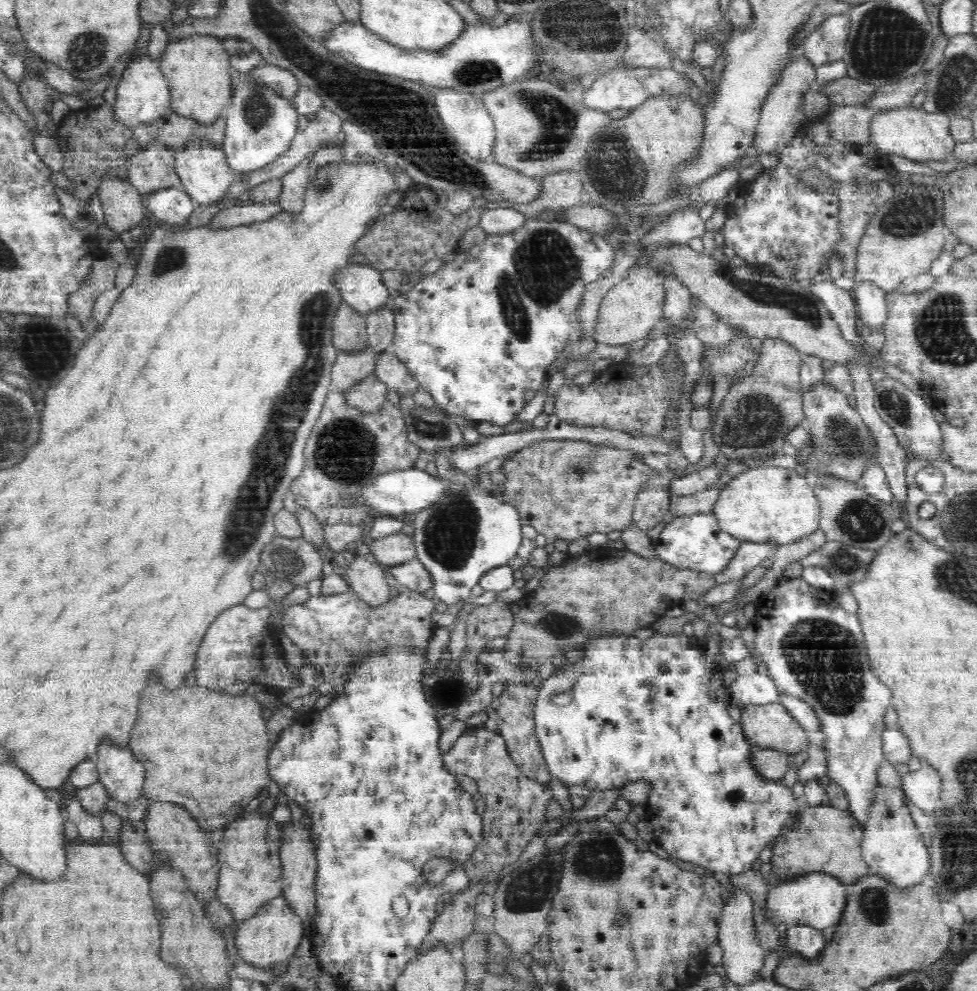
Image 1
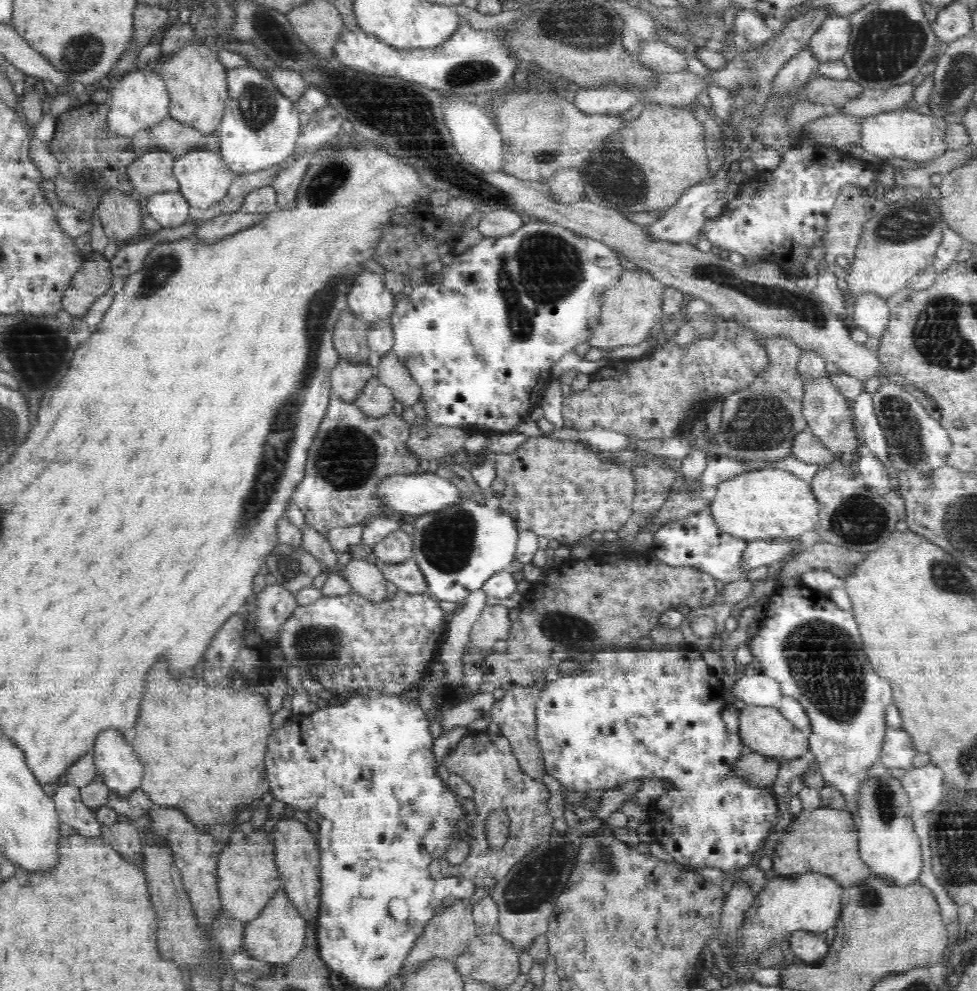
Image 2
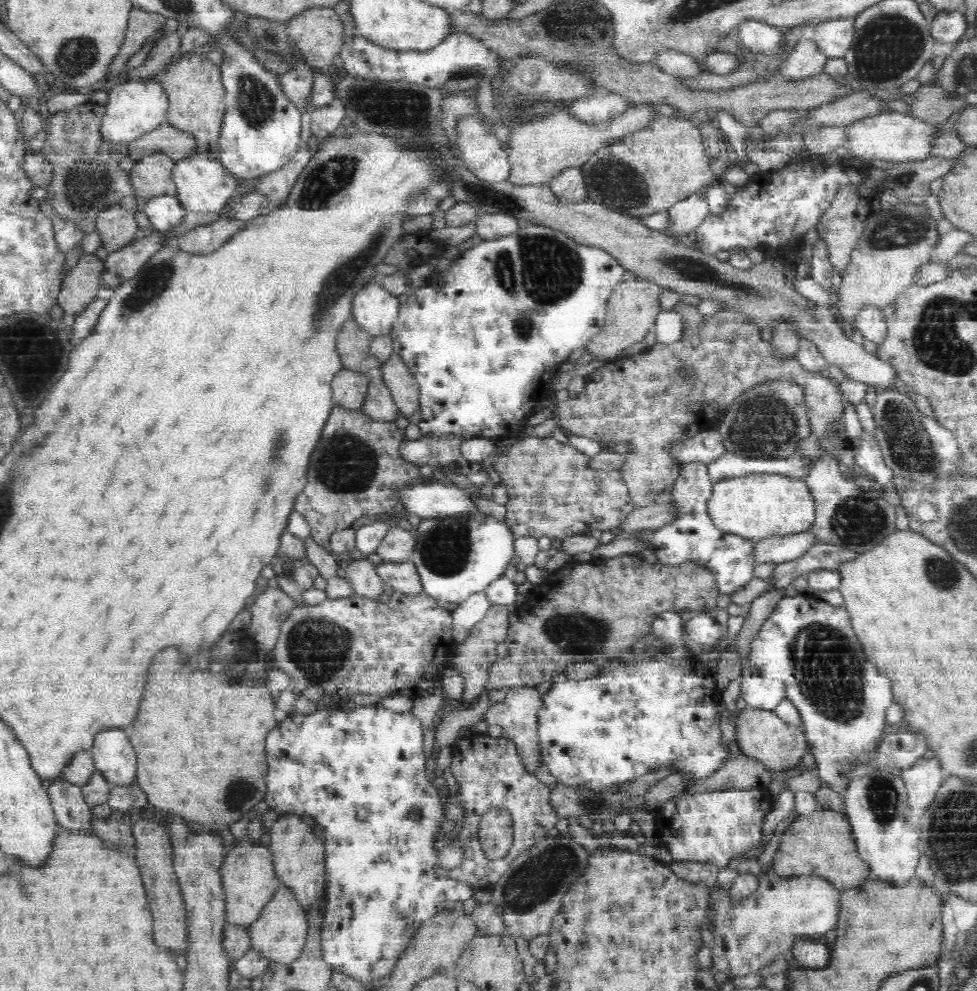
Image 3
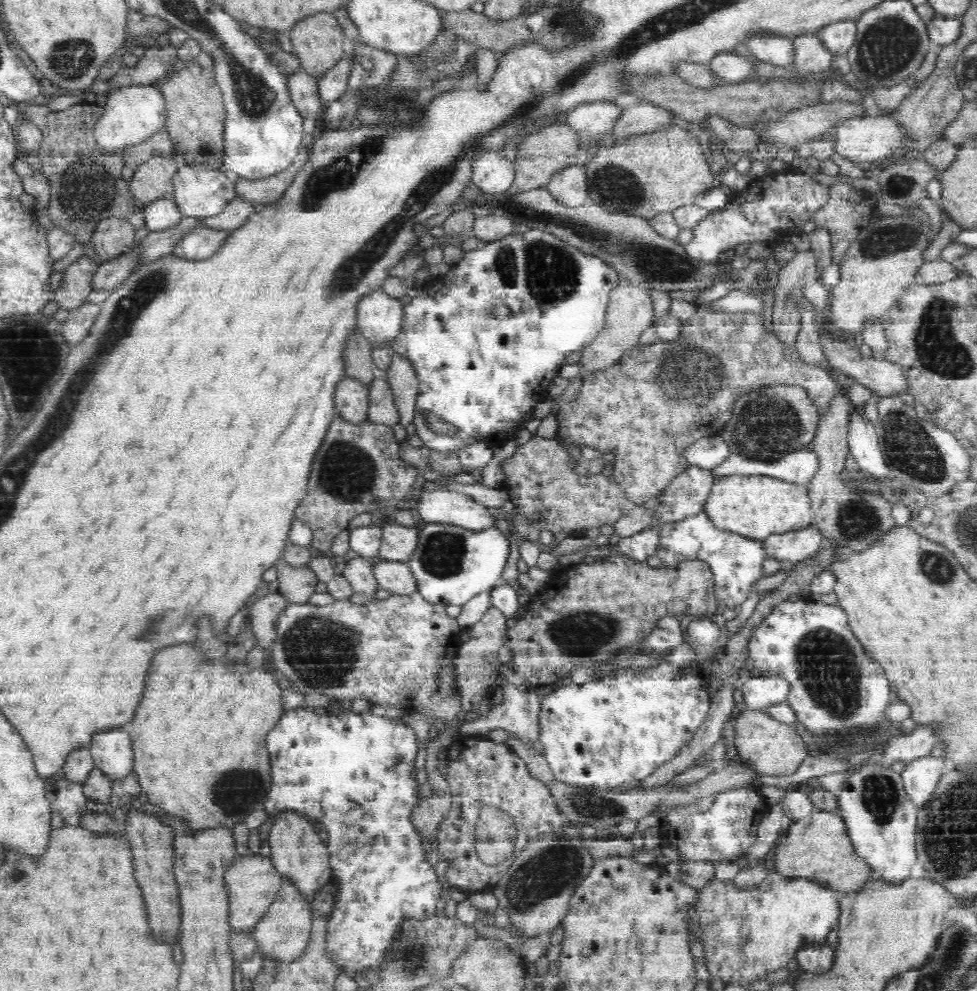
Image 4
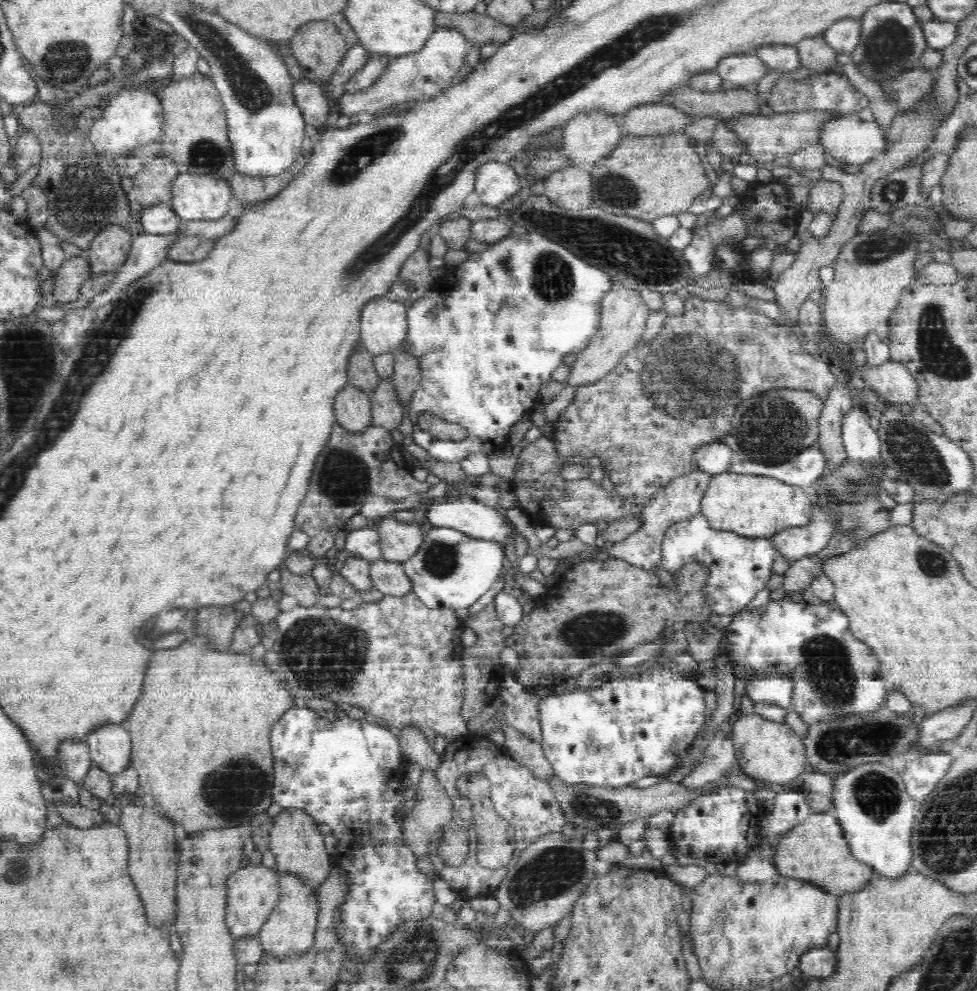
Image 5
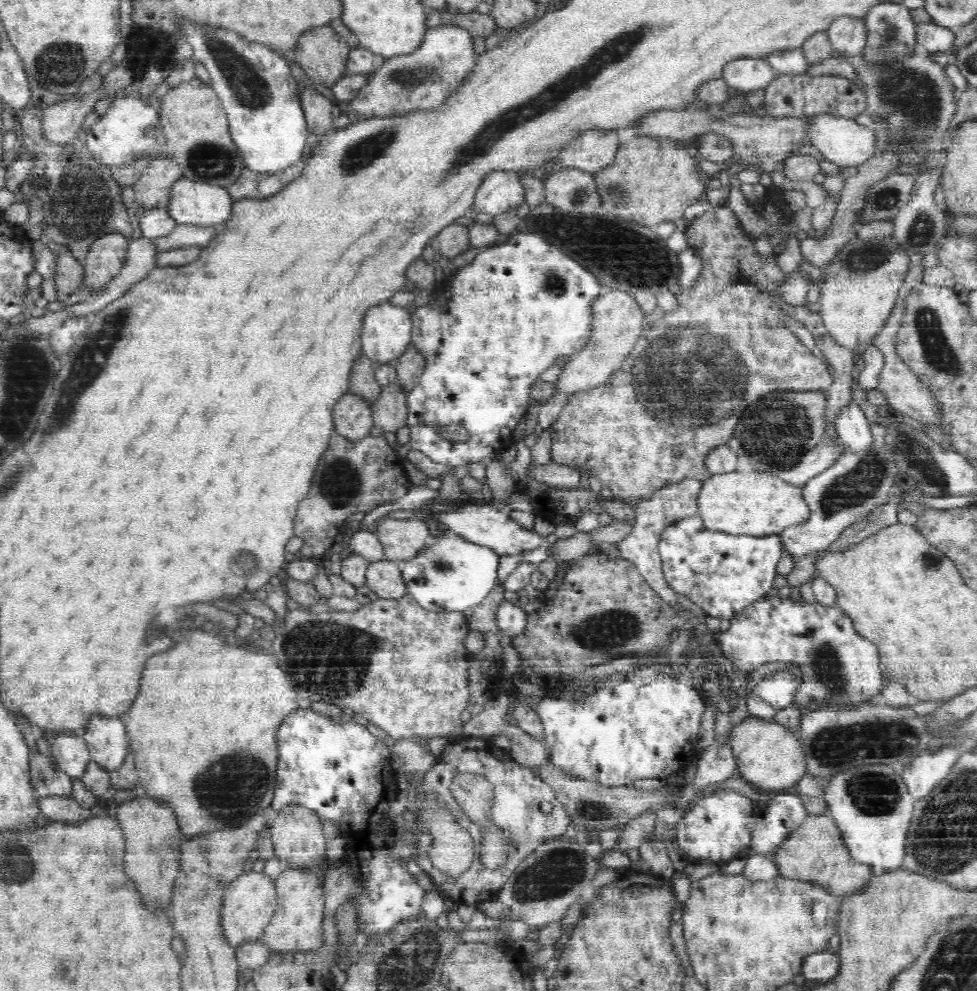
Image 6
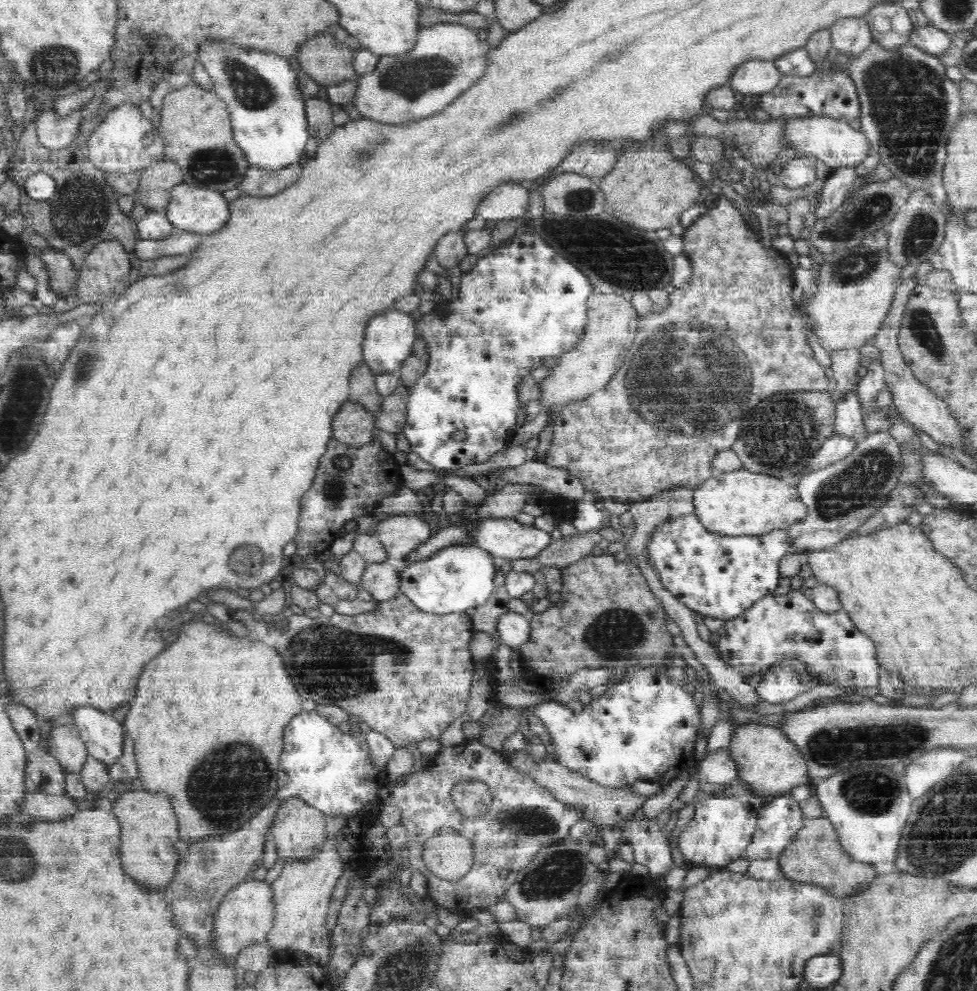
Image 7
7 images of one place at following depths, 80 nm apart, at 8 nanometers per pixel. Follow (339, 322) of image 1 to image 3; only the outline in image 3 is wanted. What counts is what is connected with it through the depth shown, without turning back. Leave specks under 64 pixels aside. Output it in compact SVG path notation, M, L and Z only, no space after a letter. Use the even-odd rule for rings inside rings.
M354 318L342 324L340 334L336 336L336 350L344 369L367 374L368 370L380 366L377 360L370 356L371 338Z

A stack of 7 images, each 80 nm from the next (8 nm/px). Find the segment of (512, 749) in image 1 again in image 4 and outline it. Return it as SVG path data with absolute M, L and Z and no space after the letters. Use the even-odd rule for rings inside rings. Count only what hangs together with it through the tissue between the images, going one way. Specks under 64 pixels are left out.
M504 681L498 685L499 688L502 688L503 692L502 704L491 705L472 719L463 719L458 729L459 734L481 735L483 738L486 738L492 728L502 728L511 735L514 735L521 742L524 742L527 746L531 748L539 747L539 714L542 697L534 691L534 687L512 684L508 683L508 681Z

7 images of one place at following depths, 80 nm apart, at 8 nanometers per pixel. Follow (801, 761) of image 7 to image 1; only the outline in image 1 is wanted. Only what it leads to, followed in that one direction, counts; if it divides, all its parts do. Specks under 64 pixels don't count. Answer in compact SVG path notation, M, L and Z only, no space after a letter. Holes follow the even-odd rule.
M778 701L744 705L740 723L755 747L785 750L792 755L806 751L811 741L796 717Z

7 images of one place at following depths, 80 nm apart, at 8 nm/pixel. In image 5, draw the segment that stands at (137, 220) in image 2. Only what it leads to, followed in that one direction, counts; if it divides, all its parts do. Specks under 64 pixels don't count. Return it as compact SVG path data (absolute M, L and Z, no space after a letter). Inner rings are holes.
M119 224L102 228L89 248L90 277L119 270L130 254L132 239L130 231Z

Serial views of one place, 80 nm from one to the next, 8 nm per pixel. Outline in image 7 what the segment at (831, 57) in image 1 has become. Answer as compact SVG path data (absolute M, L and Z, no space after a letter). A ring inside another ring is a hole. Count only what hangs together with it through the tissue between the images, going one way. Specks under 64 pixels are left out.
M863 17L842 18L829 29L836 52L853 57L865 52L873 44L870 27Z

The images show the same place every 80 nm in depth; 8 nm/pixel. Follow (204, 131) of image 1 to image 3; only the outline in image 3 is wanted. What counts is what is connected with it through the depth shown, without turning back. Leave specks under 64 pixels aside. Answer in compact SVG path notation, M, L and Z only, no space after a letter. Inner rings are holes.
M164 121L158 128L140 136L138 140L127 143L127 156L134 163L144 156L158 152L178 161L195 153L195 140L191 134L182 132Z

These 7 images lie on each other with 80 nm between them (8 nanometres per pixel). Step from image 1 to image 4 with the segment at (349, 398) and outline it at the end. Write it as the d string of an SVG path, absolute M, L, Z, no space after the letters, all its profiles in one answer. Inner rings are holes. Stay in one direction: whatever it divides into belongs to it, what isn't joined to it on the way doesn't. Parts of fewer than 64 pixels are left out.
M373 380L369 387L369 404L367 420L376 424L391 424L392 427L399 423L400 417L394 402L388 381Z

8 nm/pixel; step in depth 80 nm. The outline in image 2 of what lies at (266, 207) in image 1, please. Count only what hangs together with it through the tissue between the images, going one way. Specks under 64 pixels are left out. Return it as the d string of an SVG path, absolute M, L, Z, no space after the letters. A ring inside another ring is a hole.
M243 209L236 212L226 212L212 218L204 223L200 222L192 235L200 237L206 243L213 243L222 237L248 229L250 226L260 222L266 213L244 212Z

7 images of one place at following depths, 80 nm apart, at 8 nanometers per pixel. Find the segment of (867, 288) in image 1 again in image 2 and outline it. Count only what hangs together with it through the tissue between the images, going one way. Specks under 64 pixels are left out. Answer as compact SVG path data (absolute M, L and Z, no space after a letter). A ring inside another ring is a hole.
M864 292L852 303L851 324L867 332L870 338L881 338L889 322L887 301Z

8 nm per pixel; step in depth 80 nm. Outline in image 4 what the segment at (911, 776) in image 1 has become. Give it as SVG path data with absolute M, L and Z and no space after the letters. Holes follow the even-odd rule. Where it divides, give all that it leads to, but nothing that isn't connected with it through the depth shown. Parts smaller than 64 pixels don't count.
M928 755L905 764L901 779L915 805L922 806L932 798L945 771L944 757Z

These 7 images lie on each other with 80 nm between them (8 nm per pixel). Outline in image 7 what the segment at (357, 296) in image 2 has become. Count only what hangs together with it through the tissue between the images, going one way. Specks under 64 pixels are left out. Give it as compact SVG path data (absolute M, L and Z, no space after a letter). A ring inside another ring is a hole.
M394 308L378 312L368 320L363 340L363 364L365 364L375 375L398 373L404 360L412 352L412 346L416 336L416 325L414 319L406 312L400 312Z

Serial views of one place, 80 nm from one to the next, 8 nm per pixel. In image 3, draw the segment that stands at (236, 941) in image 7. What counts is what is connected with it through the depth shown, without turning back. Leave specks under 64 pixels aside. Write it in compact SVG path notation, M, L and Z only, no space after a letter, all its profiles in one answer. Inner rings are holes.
M242 844L236 846L238 856L228 856L226 864L220 870L220 878L224 887L226 908L224 910L225 922L248 928L249 924L256 922L264 906L272 900L276 891L283 885L274 872L272 853L270 848Z

